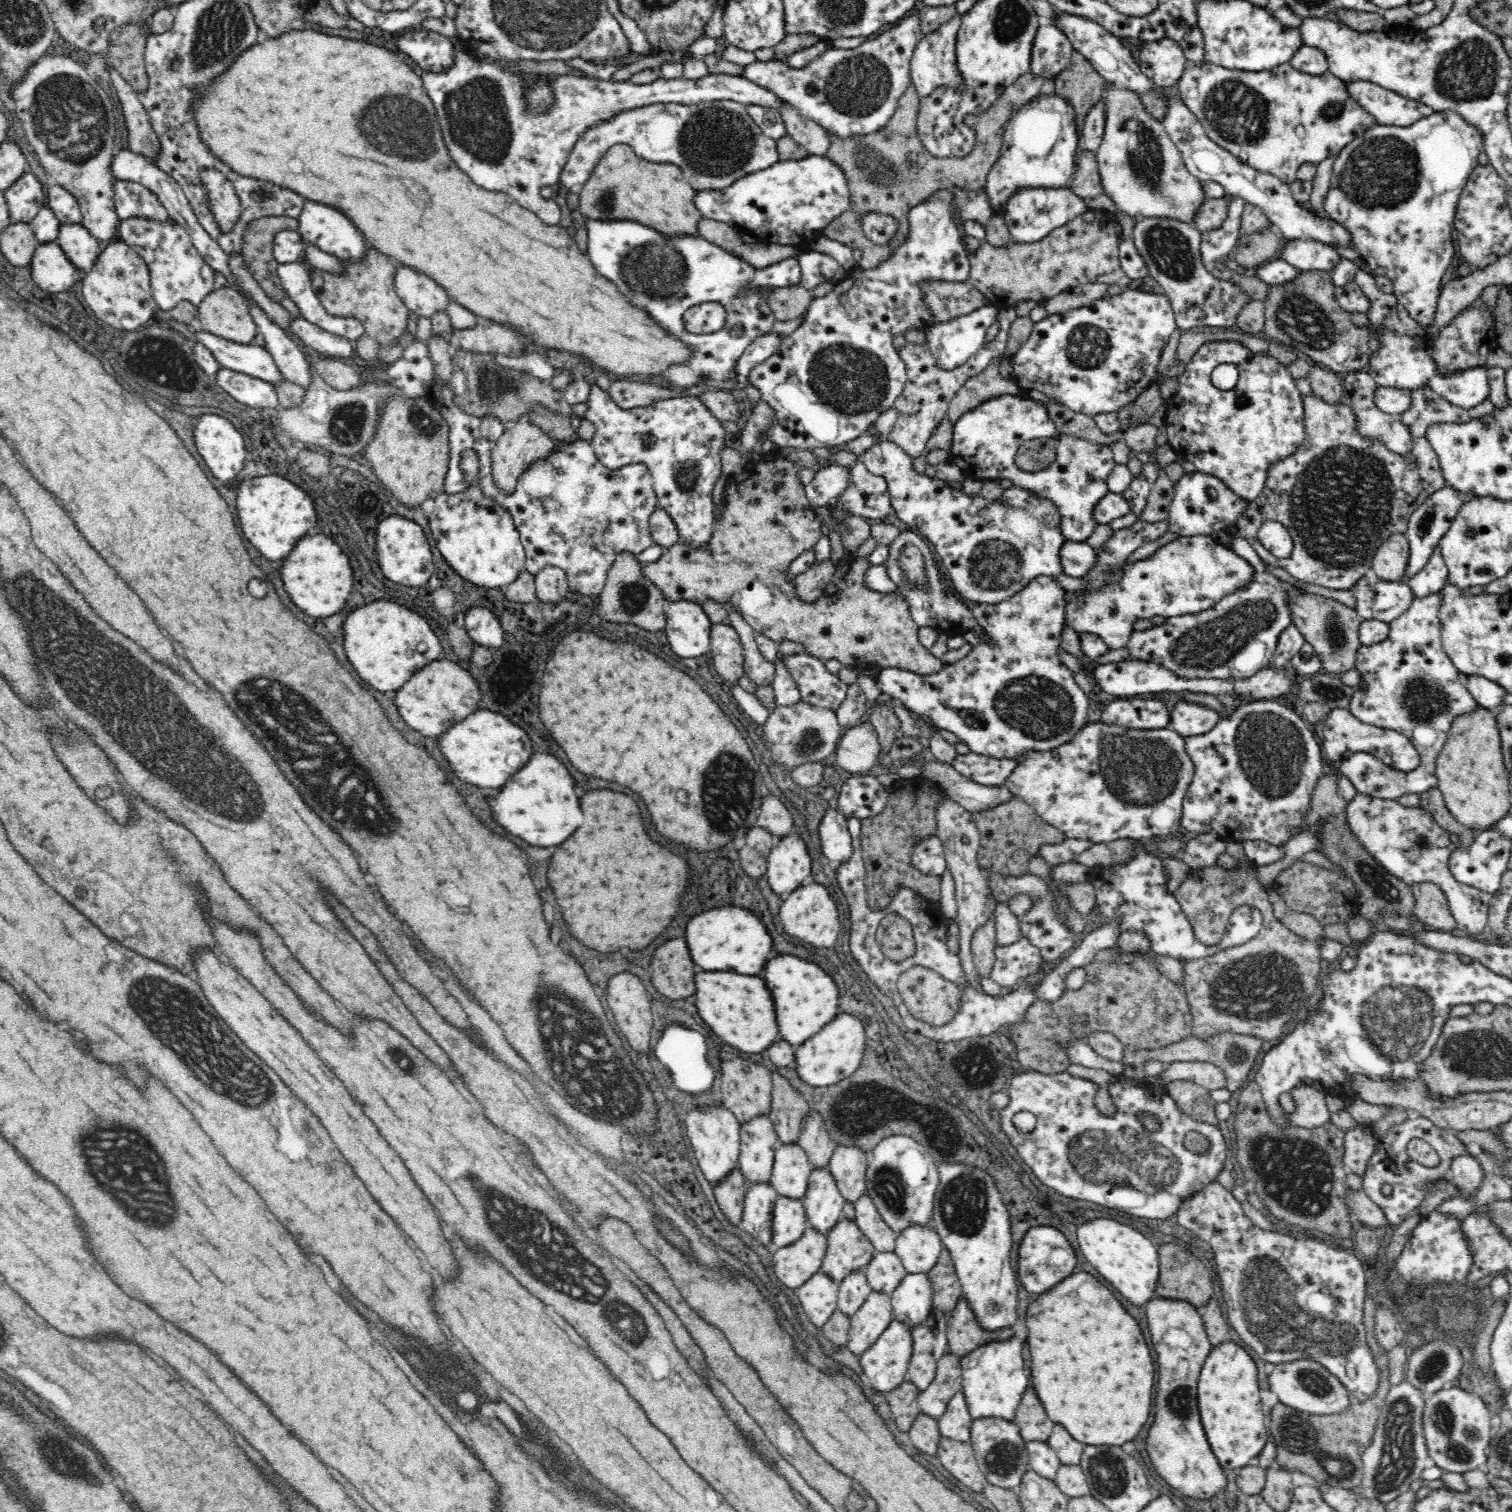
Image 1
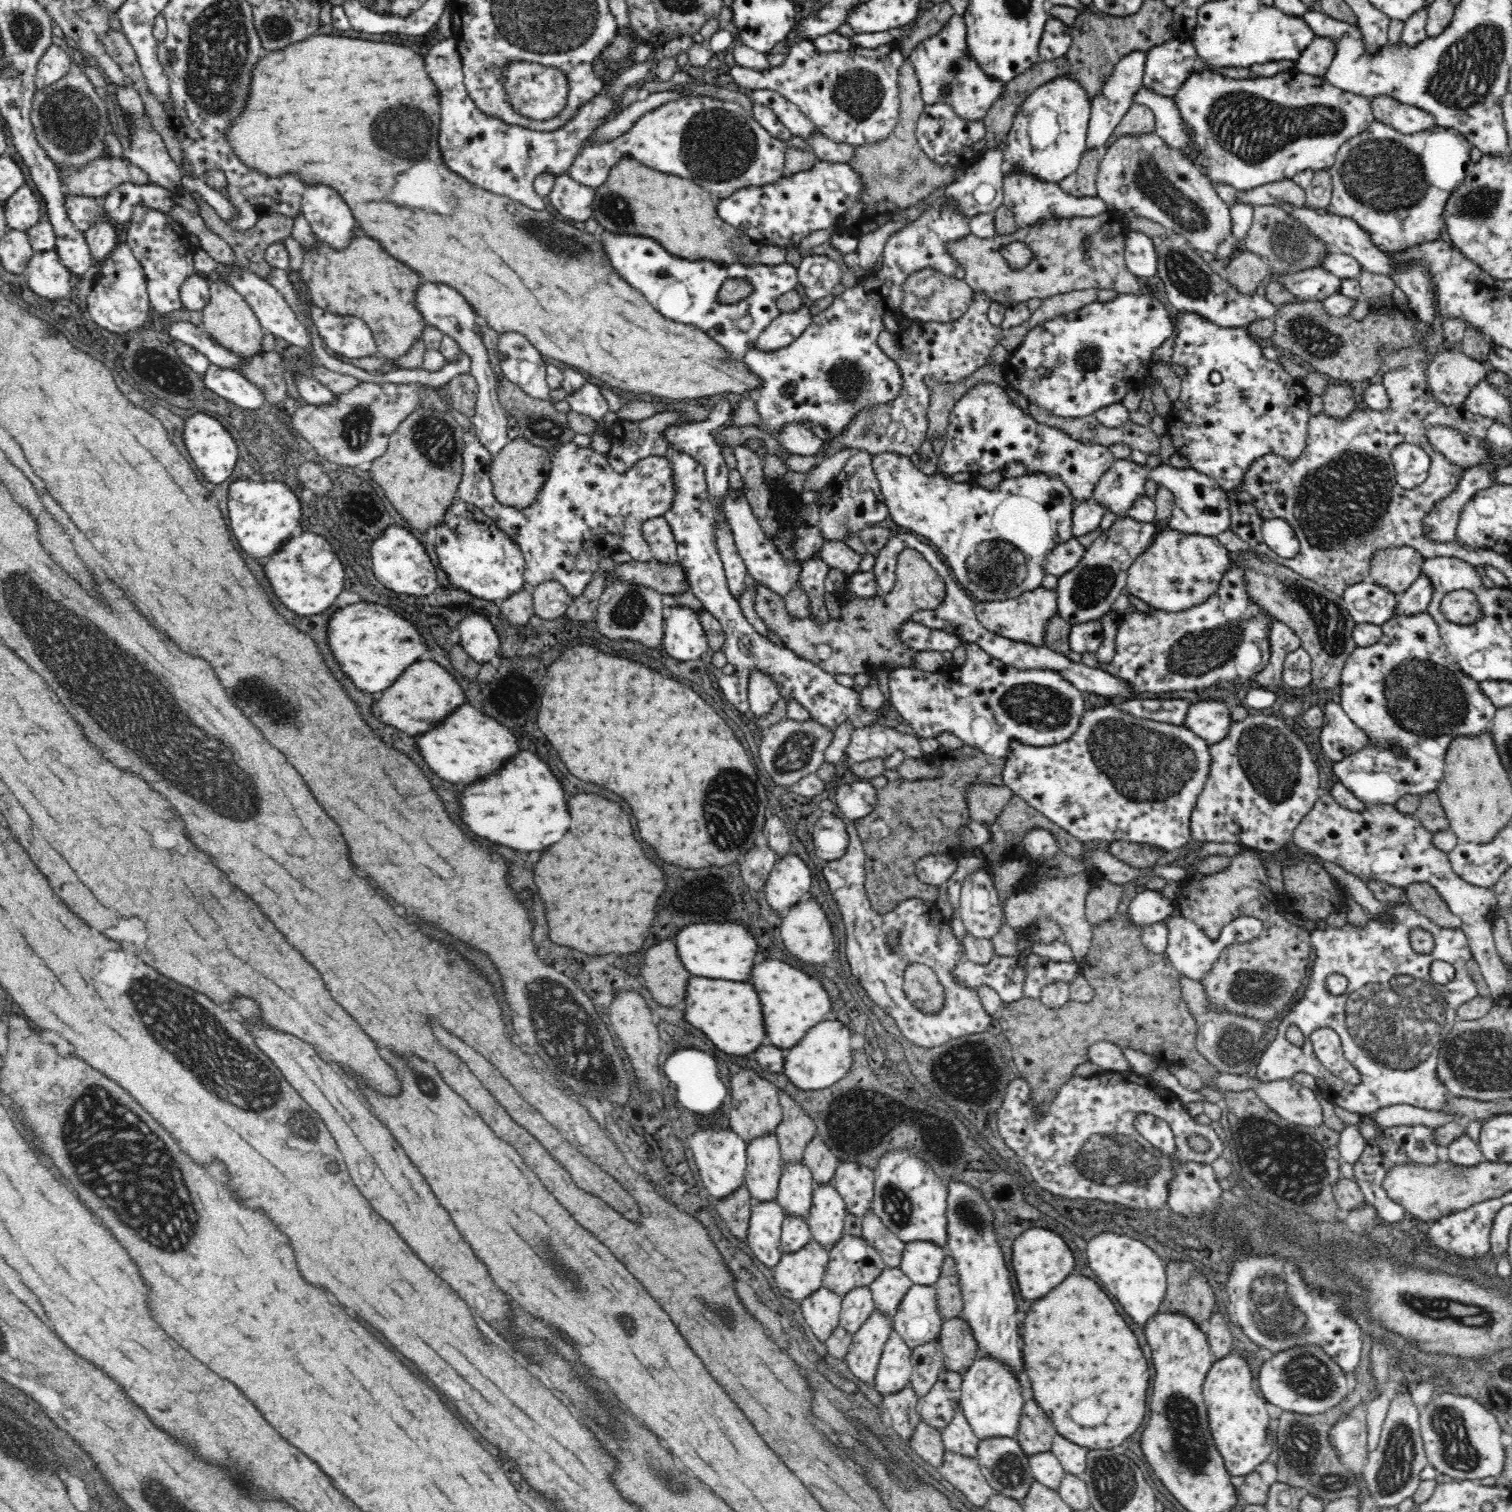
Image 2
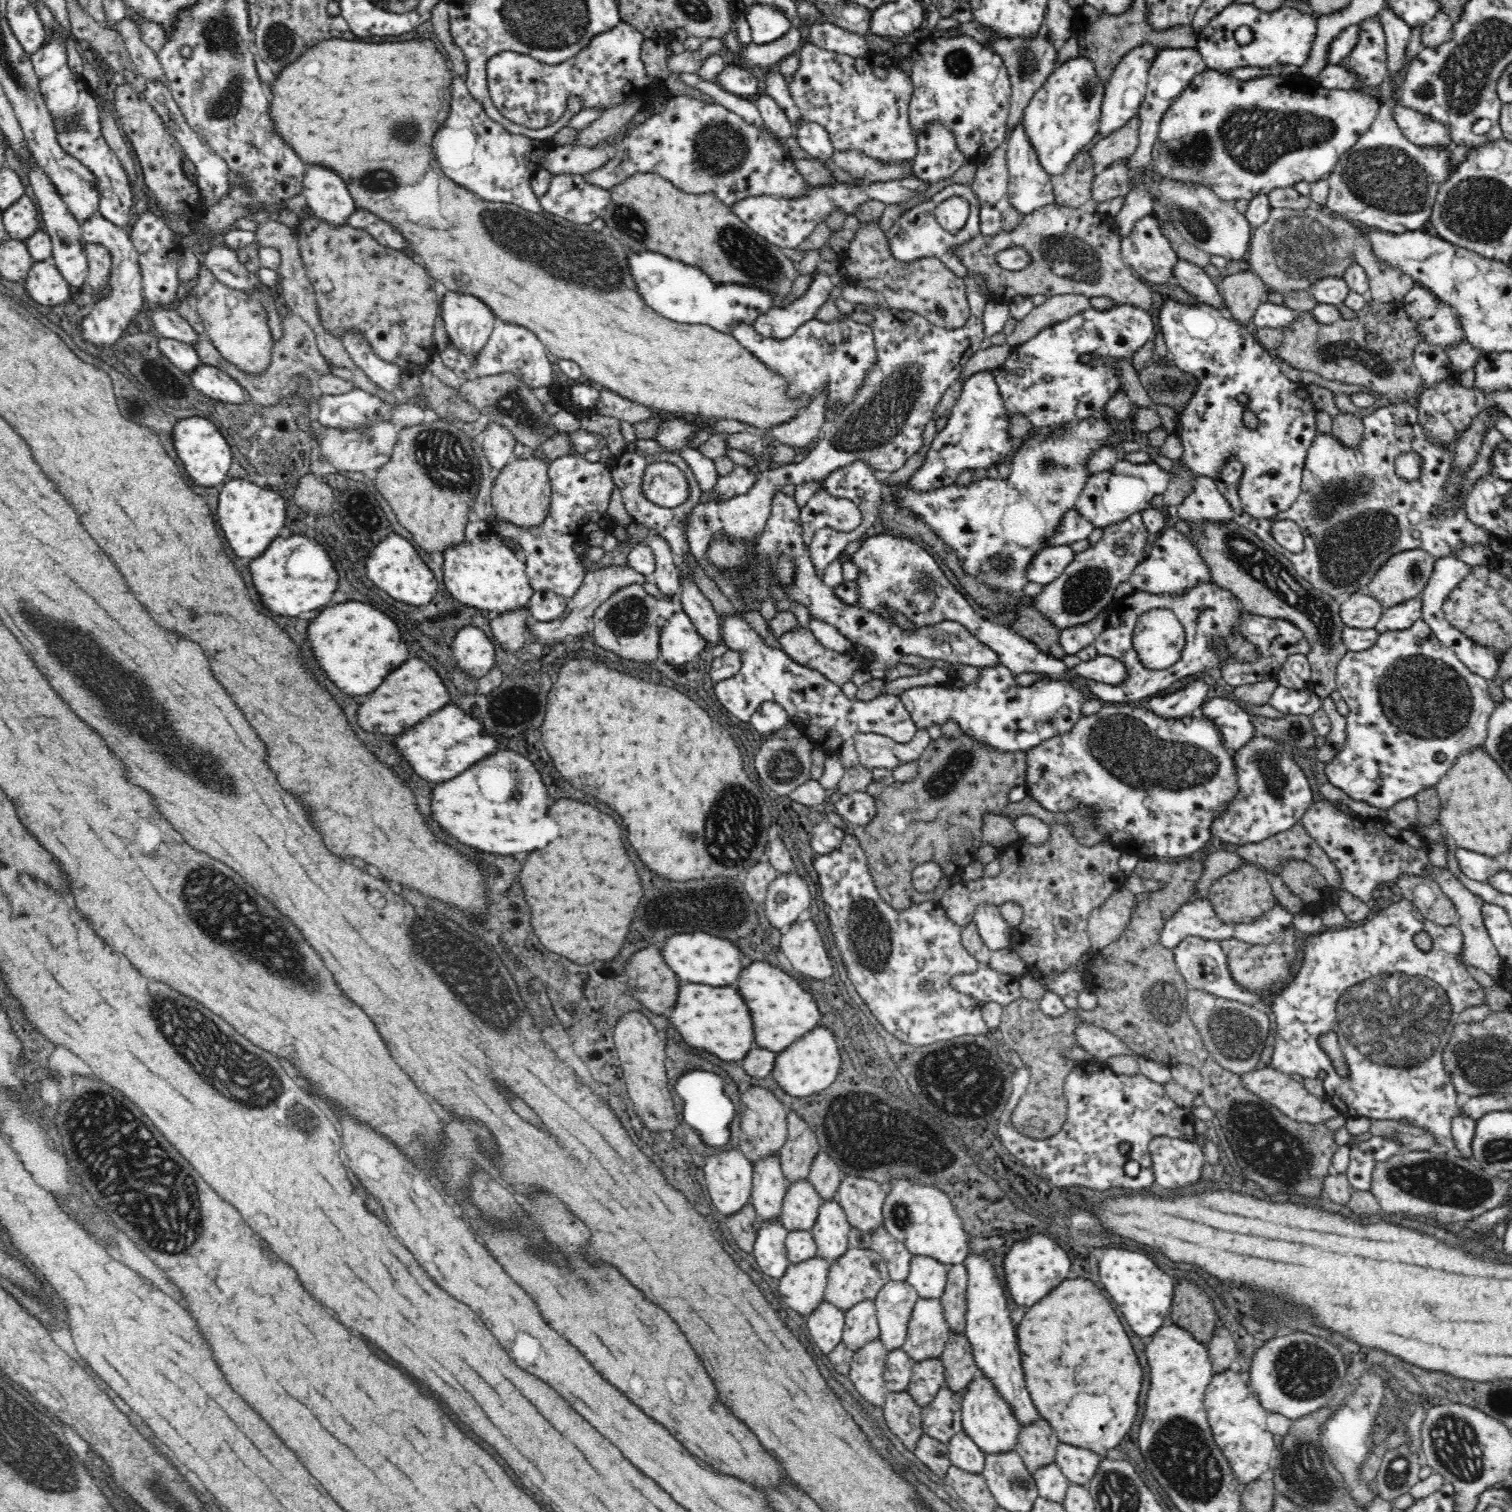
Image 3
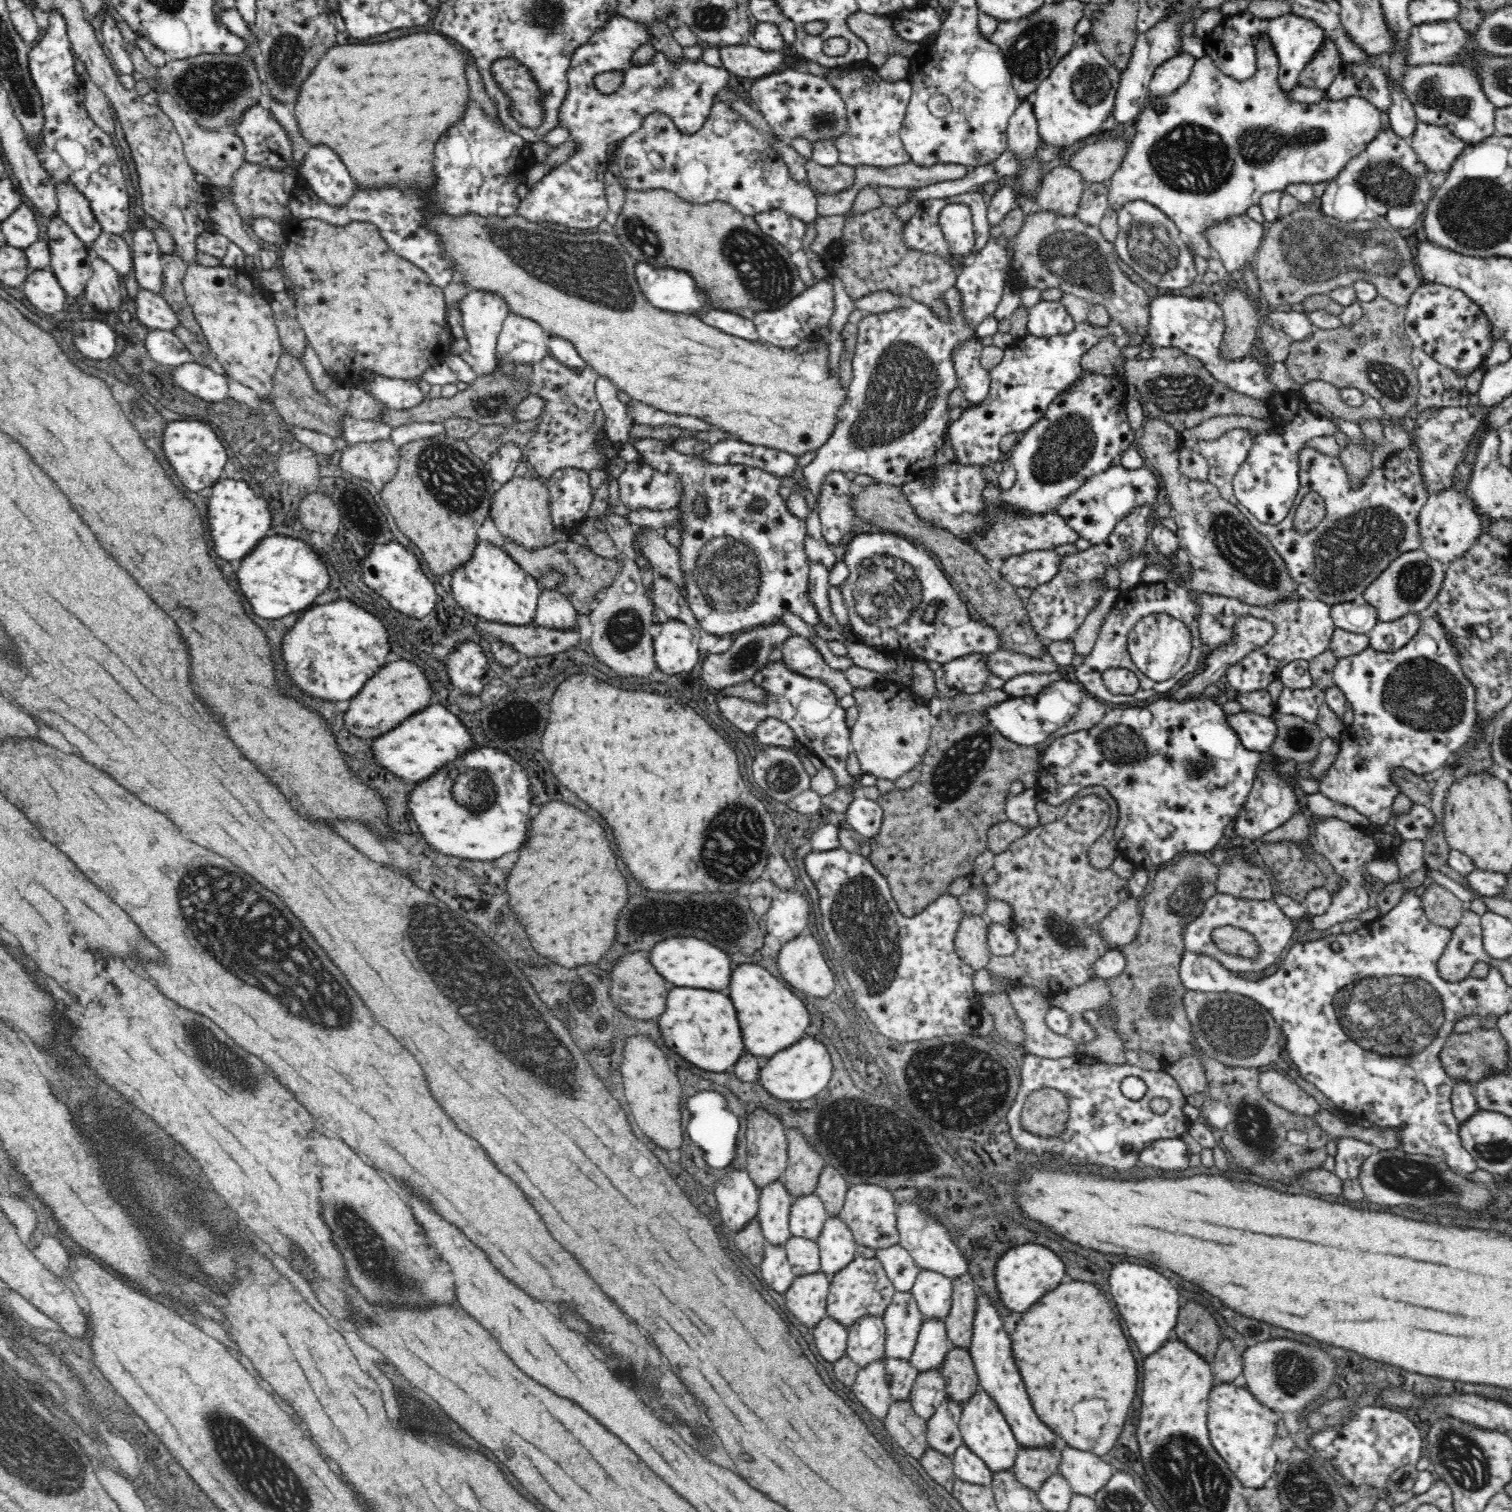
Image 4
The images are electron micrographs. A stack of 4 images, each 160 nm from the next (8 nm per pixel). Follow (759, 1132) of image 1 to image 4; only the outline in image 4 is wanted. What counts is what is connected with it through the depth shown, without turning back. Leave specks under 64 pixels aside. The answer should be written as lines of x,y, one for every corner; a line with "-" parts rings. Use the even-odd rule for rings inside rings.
782,1181
773,1182
761,1190
756,1217
766,1242
784,1247
793,1237
789,1229
793,1201

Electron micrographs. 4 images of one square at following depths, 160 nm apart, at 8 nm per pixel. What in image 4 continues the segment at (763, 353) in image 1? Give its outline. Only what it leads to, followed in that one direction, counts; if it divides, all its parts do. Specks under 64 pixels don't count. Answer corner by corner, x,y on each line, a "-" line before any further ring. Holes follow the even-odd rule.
824,278
813,287
793,298
790,303
774,312
758,312
751,316
753,325
758,332
758,339
762,343
769,343
774,347
788,349
799,348
818,334
821,327
828,327
835,311
833,283

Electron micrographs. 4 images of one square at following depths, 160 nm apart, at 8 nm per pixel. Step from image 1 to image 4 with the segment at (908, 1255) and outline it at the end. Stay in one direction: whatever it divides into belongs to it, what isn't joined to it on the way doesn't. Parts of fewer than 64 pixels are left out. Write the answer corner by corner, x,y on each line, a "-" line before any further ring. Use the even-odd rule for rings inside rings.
920,1270
911,1288
911,1295
914,1296
923,1319
943,1321
948,1316
953,1296
952,1282
938,1272

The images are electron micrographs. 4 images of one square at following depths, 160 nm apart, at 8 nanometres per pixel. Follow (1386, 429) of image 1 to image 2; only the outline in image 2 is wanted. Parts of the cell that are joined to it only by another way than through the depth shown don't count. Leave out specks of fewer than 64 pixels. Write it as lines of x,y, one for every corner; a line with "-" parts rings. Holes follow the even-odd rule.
1409,443
1396,446
1391,459
1397,468
1395,479
1398,485
1408,490
1420,486
1431,469
1431,459
1424,448

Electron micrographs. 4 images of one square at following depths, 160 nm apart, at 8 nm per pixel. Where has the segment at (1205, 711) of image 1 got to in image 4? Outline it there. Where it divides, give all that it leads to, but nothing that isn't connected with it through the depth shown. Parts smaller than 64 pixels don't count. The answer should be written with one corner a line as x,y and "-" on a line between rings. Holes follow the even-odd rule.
1253,712
1227,715
1228,722
1236,732
1244,748
1258,752
1269,752
1277,735
1277,724
1273,715
1262,716

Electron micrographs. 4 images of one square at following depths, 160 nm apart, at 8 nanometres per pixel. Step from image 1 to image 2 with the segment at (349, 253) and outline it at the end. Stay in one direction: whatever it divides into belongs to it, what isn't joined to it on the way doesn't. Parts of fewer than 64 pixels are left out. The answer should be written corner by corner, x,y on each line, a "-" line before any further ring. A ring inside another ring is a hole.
306,185
301,202
301,213
309,222
313,234
332,248
344,248
359,228
351,208
344,202
343,198
340,200
340,194
334,192
330,186

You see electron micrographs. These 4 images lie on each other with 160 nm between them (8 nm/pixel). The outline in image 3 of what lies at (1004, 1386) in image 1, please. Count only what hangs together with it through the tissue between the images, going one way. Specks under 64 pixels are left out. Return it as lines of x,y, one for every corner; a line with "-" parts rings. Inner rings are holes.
978,1373
974,1380
968,1384
963,1392
963,1403
961,1408
961,1425
964,1433
978,1445
978,1448
985,1455
1001,1456
1015,1450
1017,1438
1020,1432
1020,1423
1010,1411
1010,1405
1006,1401
994,1384
990,1383
986,1377

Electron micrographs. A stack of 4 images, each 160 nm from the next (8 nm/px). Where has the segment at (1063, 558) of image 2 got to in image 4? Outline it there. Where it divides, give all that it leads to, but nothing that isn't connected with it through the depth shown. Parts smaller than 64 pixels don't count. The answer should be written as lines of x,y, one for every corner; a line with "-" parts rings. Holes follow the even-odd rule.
1035,550
1009,556
997,566
1005,582
1015,588
1028,587
1034,590
1056,576
1060,558
1054,550

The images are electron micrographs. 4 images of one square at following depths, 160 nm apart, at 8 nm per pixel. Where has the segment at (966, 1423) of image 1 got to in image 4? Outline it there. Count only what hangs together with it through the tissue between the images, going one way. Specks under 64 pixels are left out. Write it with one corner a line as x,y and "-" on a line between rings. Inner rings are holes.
962,1444
952,1456
953,1473
956,1478
974,1485
990,1487
993,1481
992,1471
986,1463

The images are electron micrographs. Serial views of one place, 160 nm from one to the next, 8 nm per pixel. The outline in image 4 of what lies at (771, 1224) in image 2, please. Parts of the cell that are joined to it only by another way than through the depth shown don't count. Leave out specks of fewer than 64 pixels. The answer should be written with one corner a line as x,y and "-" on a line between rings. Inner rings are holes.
766,1242
764,1258
759,1268
764,1282
780,1295
786,1294
796,1280
787,1259
785,1247
780,1247
780,1245

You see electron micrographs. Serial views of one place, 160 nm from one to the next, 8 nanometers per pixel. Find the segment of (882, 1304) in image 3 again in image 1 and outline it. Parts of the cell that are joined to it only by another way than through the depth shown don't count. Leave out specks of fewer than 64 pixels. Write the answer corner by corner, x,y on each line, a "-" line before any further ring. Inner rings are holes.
878,1252
873,1254
871,1264
864,1273
873,1292
886,1294
891,1298
900,1281
906,1278
900,1257
895,1252

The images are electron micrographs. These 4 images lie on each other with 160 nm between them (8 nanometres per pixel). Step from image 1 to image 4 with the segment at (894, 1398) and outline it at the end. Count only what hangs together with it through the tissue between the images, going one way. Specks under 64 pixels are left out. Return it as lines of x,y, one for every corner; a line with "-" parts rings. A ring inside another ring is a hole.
893,1402
883,1420
885,1428
912,1457
919,1458
928,1449
927,1422
913,1410
911,1402

